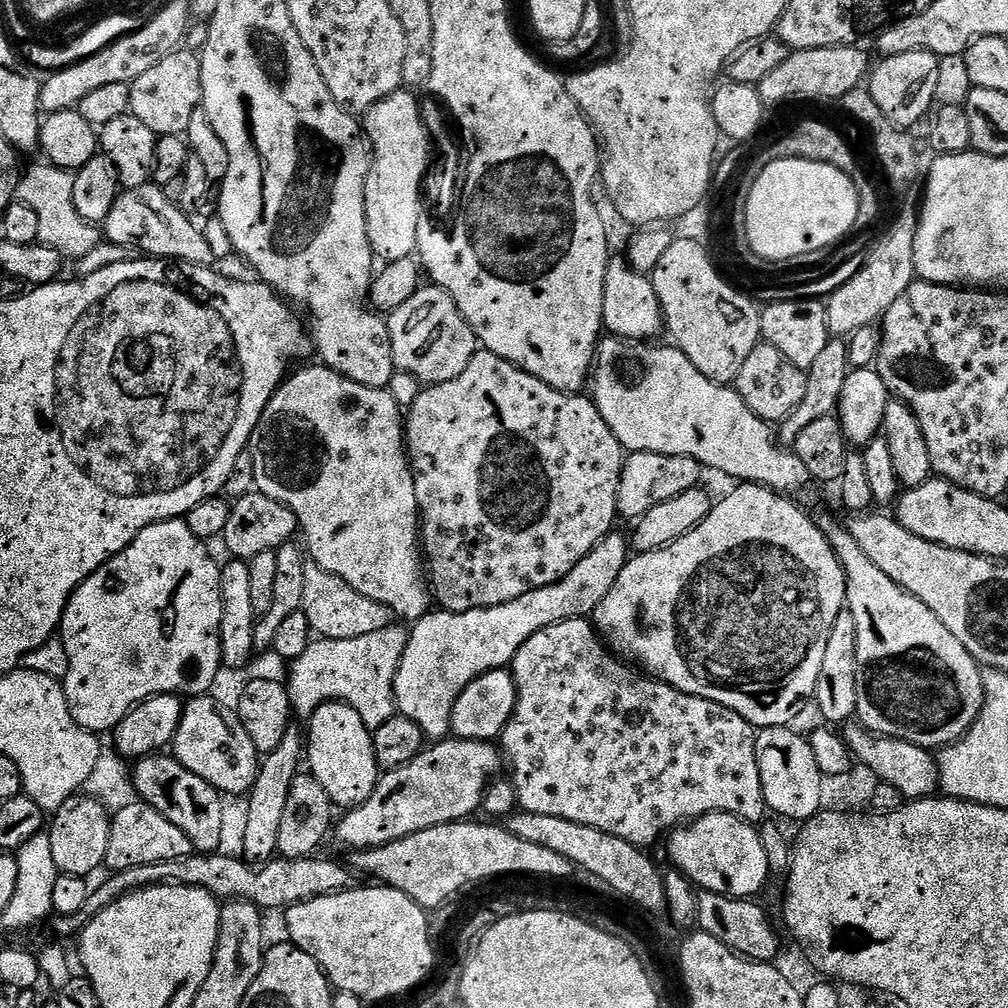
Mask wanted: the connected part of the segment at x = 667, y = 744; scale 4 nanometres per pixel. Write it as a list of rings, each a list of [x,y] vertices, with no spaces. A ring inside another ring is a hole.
[[[591,619],[567,620],[538,630],[538,634],[531,636],[518,650],[518,654],[512,659],[510,671],[516,683],[518,702],[510,722],[504,727],[504,733],[500,736],[498,744],[506,757],[507,767],[508,764],[512,767],[510,779],[516,788],[516,804],[523,811],[546,814],[550,818],[566,818],[582,826],[594,826],[594,830],[614,834],[626,842],[635,844],[641,850],[647,849],[649,847],[647,844],[654,843],[660,835],[663,837],[696,820],[699,816],[705,816],[711,812],[725,812],[738,817],[739,820],[747,820],[753,826],[759,825],[765,819],[763,816],[766,816],[766,805],[756,757],[757,729],[753,728],[750,722],[746,722],[746,718],[734,714],[734,710],[718,702],[710,702],[706,698],[679,692],[664,681],[657,680],[648,674],[641,674],[635,667],[621,662],[606,647],[605,641],[598,635]]]

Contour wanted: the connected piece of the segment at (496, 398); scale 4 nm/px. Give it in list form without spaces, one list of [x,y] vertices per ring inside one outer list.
[[[476,351],[474,358],[470,358],[470,366],[466,366],[458,378],[450,378],[450,382],[434,384],[420,391],[414,406],[406,412],[406,443],[421,511],[420,539],[426,572],[430,577],[430,591],[435,603],[445,612],[502,606],[522,598],[522,594],[530,594],[530,590],[538,590],[566,578],[566,574],[570,574],[570,570],[574,570],[574,566],[578,566],[578,562],[582,562],[582,558],[586,558],[586,554],[590,554],[590,550],[594,550],[594,546],[613,531],[615,524],[612,523],[618,520],[618,482],[622,478],[626,450],[618,438],[614,438],[610,426],[606,426],[606,418],[602,418],[595,400],[584,394],[554,390],[546,386],[546,382],[526,374],[493,352]]]

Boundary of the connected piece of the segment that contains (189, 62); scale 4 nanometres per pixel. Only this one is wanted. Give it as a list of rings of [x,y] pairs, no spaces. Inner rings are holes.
[[[177,50],[162,58],[155,66],[150,66],[146,74],[142,74],[137,80],[133,80],[130,85],[130,102],[128,103],[130,115],[137,124],[146,126],[149,132],[157,137],[178,136],[187,133],[190,126],[190,118],[201,107],[204,98],[202,90],[202,70],[200,69],[200,58],[195,51]]]

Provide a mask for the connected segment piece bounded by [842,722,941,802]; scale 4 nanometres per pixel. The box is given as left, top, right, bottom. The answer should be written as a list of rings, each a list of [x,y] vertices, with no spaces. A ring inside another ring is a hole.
[[[852,722],[843,729],[845,744],[859,763],[866,765],[880,779],[898,790],[905,801],[927,800],[937,795],[940,788],[940,770],[937,757],[929,749],[914,746],[914,742],[902,742],[898,738],[877,736],[859,723]]]

